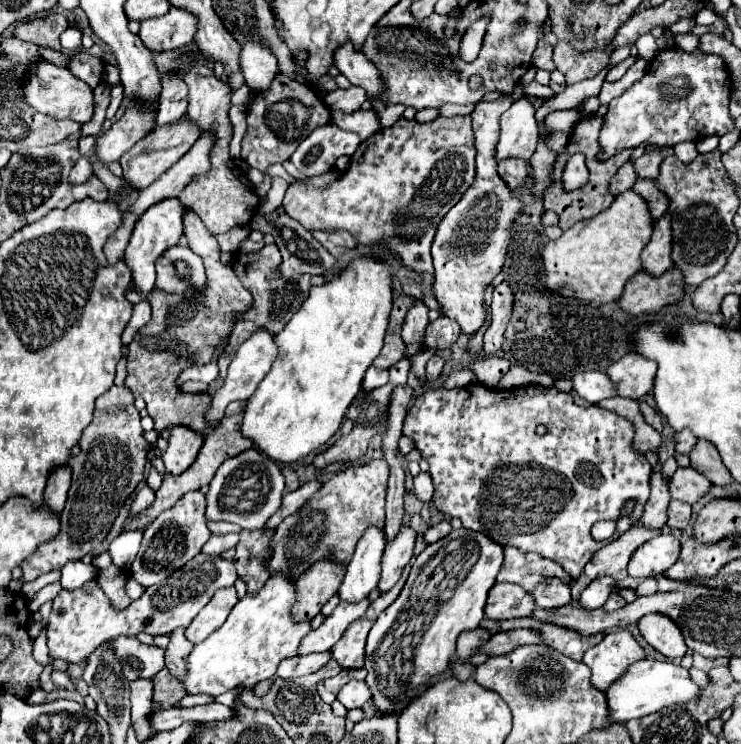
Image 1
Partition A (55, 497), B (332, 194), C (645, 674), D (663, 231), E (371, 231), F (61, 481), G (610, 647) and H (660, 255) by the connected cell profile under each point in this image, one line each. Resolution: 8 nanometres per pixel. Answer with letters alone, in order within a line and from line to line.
A F
B E
C
D H
G

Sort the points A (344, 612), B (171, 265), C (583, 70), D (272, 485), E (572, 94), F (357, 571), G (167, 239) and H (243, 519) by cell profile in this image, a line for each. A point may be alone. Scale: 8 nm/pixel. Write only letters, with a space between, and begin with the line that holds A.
A
B
C
D H
E
F
G

